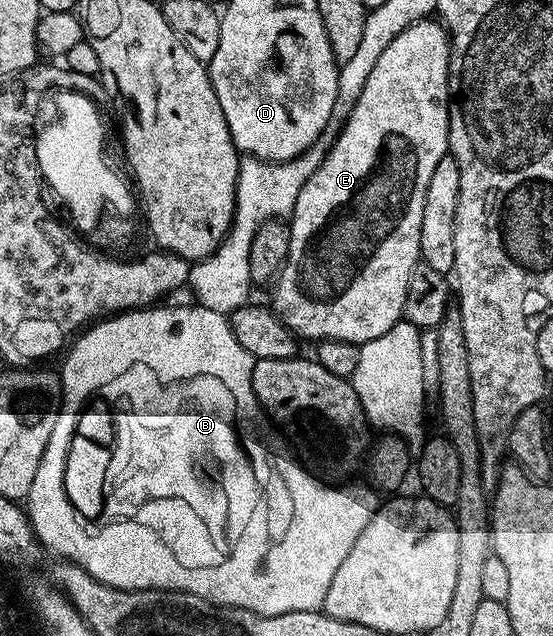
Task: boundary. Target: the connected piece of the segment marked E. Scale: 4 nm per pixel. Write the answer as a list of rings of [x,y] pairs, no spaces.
[[[425,18],[411,24],[390,46],[386,46],[382,58],[378,58],[378,66],[370,70],[370,78],[366,78],[366,86],[362,86],[362,94],[351,105],[352,113],[344,124],[344,130],[335,137],[331,148],[324,154],[324,160],[314,170],[310,182],[302,186],[302,194],[298,194],[298,202],[294,202],[294,210],[290,217],[290,254],[282,266],[279,276],[275,277],[272,288],[270,307],[277,318],[297,337],[304,336],[311,342],[322,340],[341,340],[354,345],[362,345],[374,338],[382,338],[390,326],[400,323],[406,306],[406,290],[410,286],[410,274],[414,274],[414,266],[421,263],[420,239],[422,238],[422,210],[426,206],[426,186],[430,186],[430,177],[434,174],[434,166],[442,162],[448,151],[448,67],[450,66],[450,50],[452,42],[448,38],[448,29],[436,18]]]

